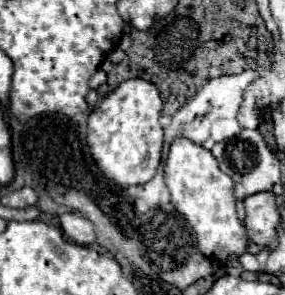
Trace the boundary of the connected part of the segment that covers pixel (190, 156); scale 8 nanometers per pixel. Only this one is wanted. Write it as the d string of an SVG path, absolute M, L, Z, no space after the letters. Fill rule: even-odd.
M187 138L173 140L165 164L165 184L171 192L173 206L187 218L189 226L195 230L197 246L207 258L215 256L213 260L225 262L231 254L241 256L245 252L247 232L245 226L241 226L237 220L233 180L219 170L217 160L209 150Z

